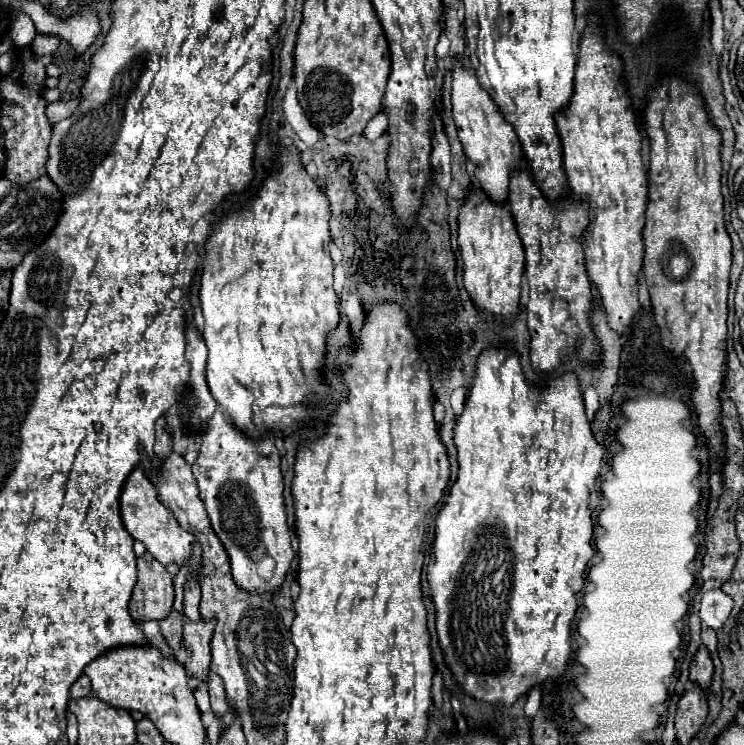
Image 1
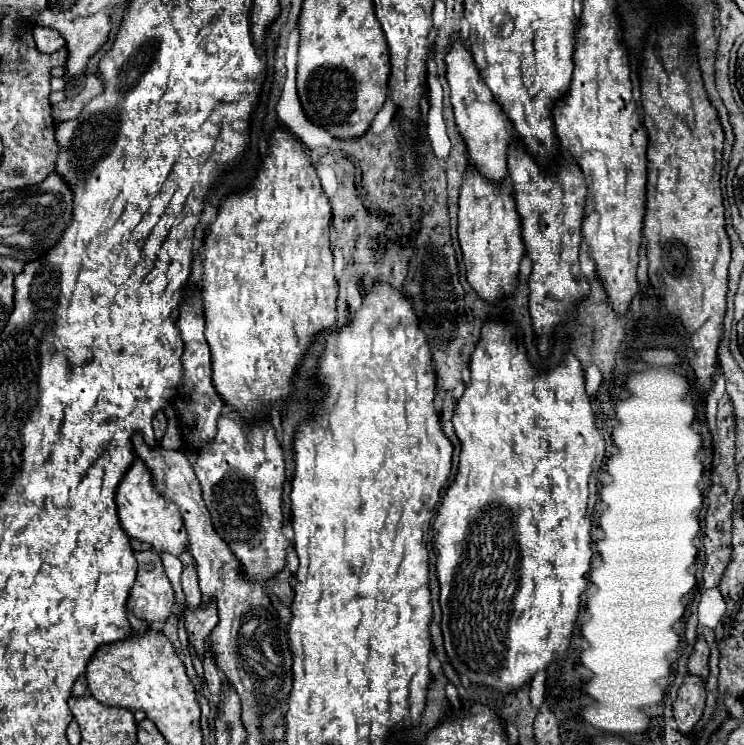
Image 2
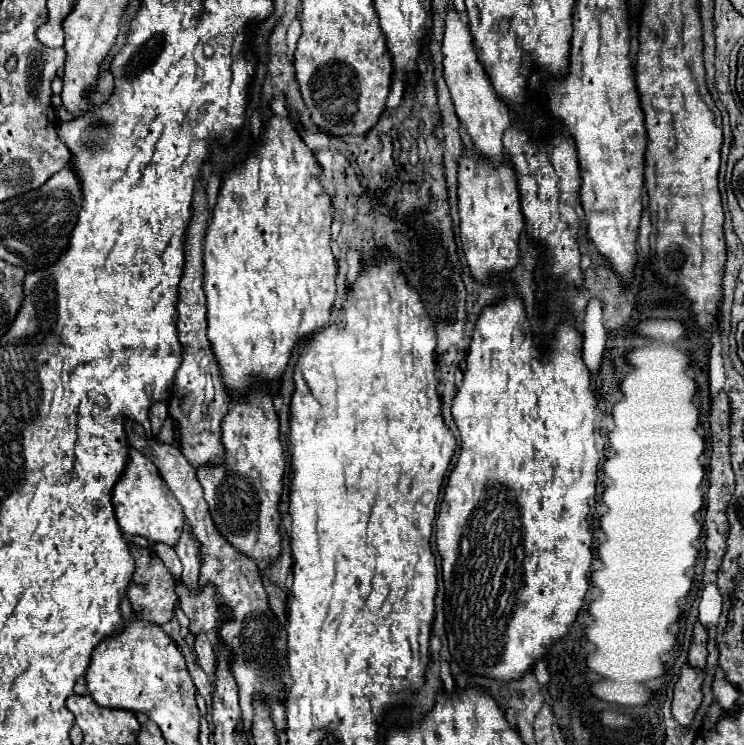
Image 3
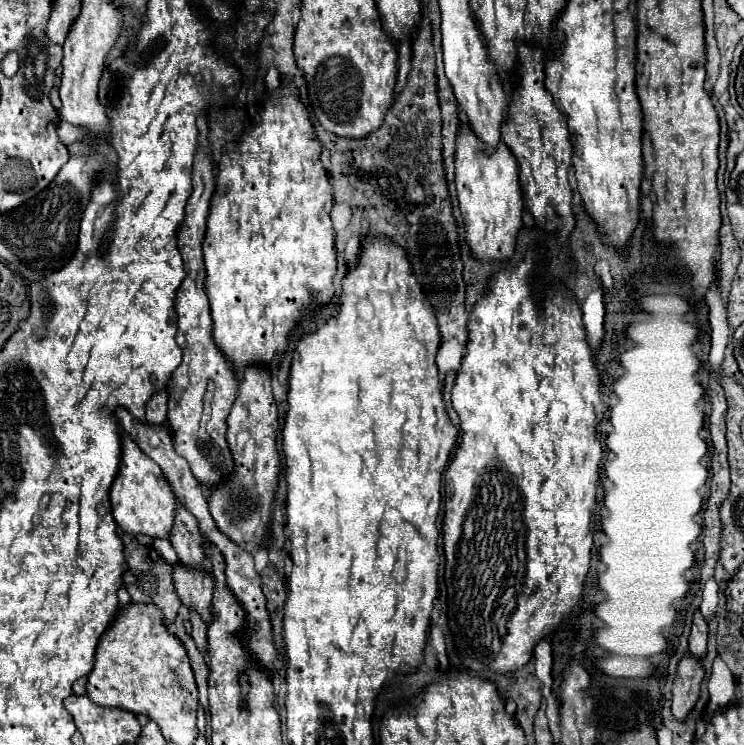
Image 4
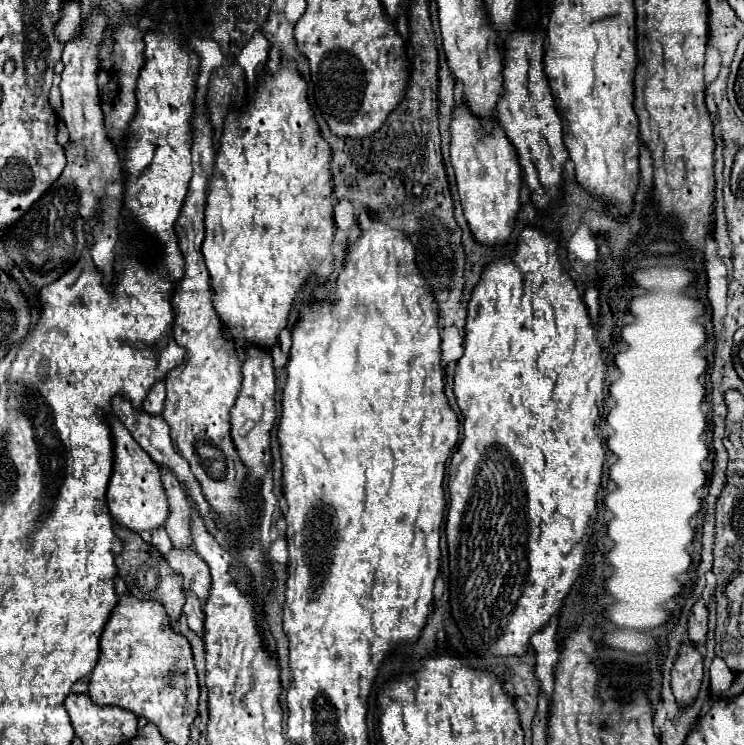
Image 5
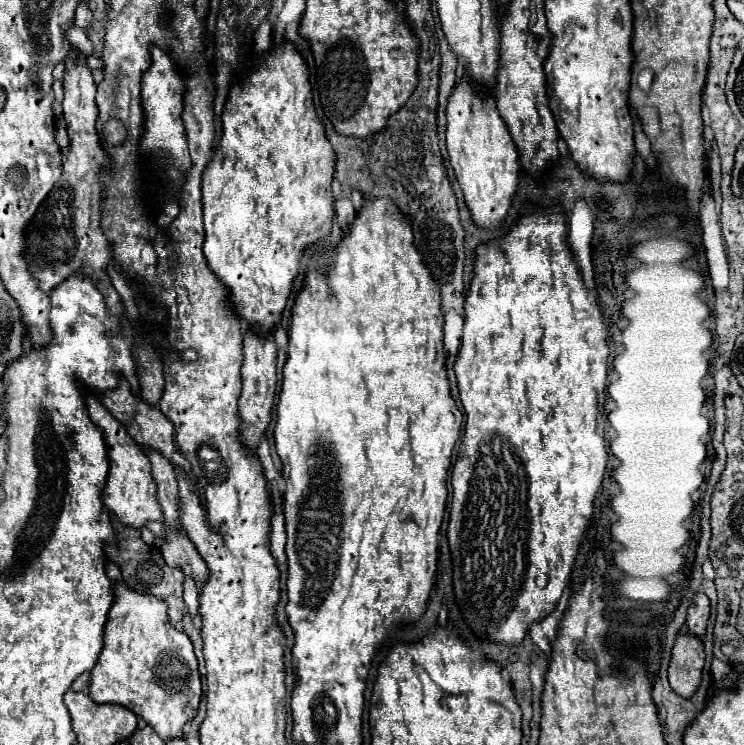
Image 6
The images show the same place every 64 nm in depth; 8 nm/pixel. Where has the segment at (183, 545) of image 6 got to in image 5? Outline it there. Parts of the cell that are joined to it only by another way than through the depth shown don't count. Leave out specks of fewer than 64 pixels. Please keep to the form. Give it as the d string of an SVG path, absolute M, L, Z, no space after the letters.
M172 548L170 556L166 558L170 568L184 578L184 590L194 592L200 600L206 600L210 594L210 568L206 562L192 550L192 552L178 552Z

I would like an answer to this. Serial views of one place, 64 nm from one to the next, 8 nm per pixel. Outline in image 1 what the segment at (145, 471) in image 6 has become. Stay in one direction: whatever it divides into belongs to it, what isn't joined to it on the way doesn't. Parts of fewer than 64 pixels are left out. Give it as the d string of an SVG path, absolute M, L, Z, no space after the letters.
M134 470L130 474L130 478L124 484L122 490L122 498L120 498L120 512L122 512L122 522L126 526L126 530L132 534L134 540L140 540L146 550L164 566L168 564L178 564L188 566L190 558L192 558L192 546L196 542L196 536L188 530L184 530L178 520L172 516L172 512L168 512L168 508L164 508L164 504L158 500L158 492L152 486L152 482L144 476L142 470Z

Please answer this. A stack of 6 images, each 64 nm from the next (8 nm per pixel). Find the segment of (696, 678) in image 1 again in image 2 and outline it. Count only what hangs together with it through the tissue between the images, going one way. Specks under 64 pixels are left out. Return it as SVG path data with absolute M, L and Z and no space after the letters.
M700 636L700 638L696 640L694 652L692 652L690 660L688 660L688 672L700 676L702 680L706 680L708 674L710 674L710 668L708 668L708 656L710 656L708 644L706 644L706 640L702 640L702 636Z

